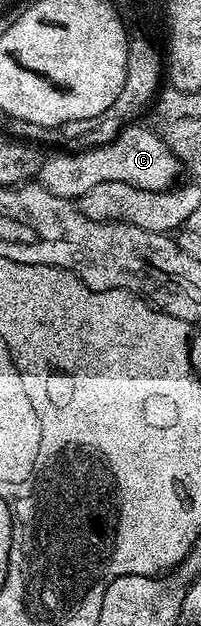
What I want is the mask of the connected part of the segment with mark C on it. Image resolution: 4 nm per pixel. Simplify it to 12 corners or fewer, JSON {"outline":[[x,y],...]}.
{"outline":[[161,135],[45,157],[38,182],[75,200],[107,182],[170,190],[180,161]]}

